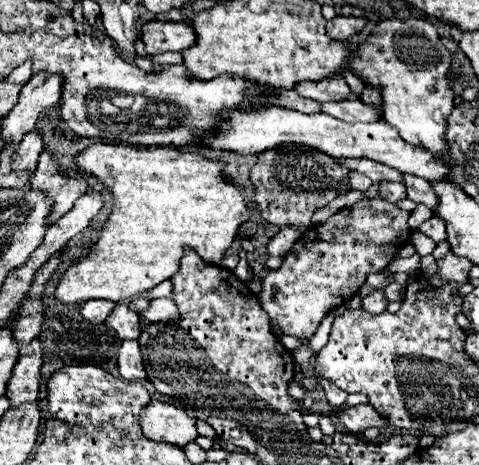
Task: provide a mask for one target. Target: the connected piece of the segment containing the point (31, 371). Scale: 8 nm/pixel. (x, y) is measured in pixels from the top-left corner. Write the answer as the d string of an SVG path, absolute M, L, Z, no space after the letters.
M34 338L28 346L20 348L18 362L12 370L12 378L6 386L6 398L12 408L18 408L26 402L34 402L40 390L40 366L42 366L42 352L40 342Z

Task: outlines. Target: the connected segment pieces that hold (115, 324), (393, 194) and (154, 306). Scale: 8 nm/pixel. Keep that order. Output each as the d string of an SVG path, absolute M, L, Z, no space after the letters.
M116 304L106 318L106 326L116 330L120 338L138 338L142 332L142 320L126 304Z
M380 182L378 184L378 196L386 202L398 202L406 198L406 188L402 182Z
M156 298L150 300L150 306L140 312L140 318L144 322L163 322L177 320L179 316L178 308L170 298Z

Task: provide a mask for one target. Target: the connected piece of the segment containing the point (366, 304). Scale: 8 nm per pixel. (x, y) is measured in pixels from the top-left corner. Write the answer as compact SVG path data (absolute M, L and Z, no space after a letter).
M372 292L366 298L362 298L361 302L362 310L366 310L366 312L370 312L374 316L382 314L386 310L386 306L388 306L388 300L384 298L384 292Z

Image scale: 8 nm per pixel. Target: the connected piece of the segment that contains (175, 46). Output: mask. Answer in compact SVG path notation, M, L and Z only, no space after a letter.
M146 22L142 26L142 38L144 48L150 56L166 52L166 50L174 50L180 52L188 46L194 44L196 34L192 30L192 26L184 24L184 22Z

